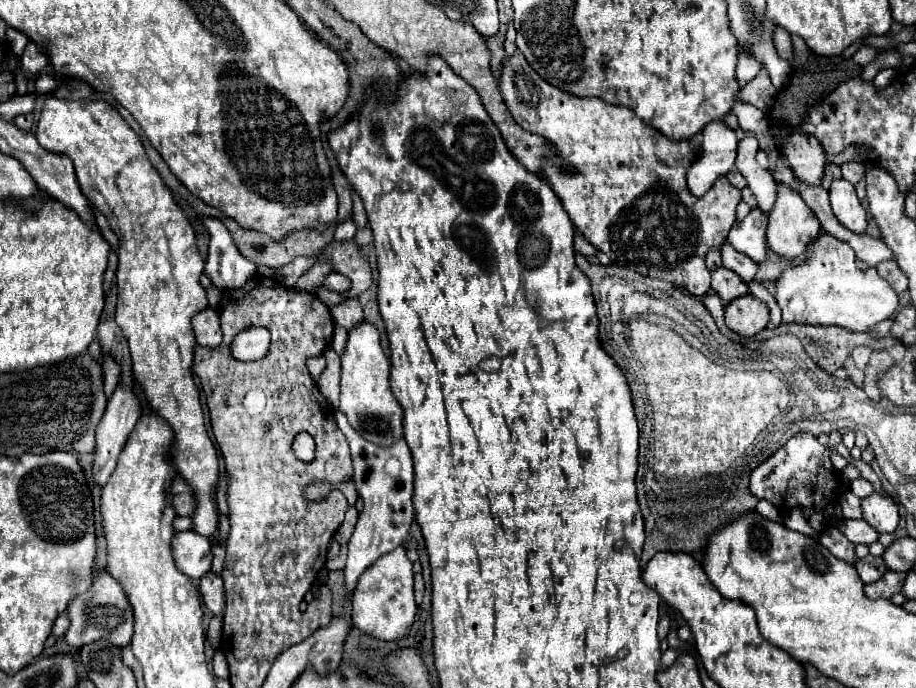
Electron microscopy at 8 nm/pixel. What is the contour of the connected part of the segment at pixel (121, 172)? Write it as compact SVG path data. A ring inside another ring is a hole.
M51 97L45 101L35 135L39 139L39 145L45 147L47 151L51 149L57 155L65 155L73 159L77 183L83 195L93 205L97 205L97 209L107 217L107 221L111 223L111 229L117 233L121 241L119 269L117 269L119 295L117 295L115 319L129 341L133 375L137 383L141 385L151 405L151 411L167 419L167 423L171 423L175 431L173 463L179 475L195 489L195 497L197 497L197 509L191 517L195 523L195 533L211 537L217 529L217 507L213 501L213 493L217 487L219 457L207 435L203 409L199 401L199 389L195 387L191 377L193 347L195 347L191 317L207 307L205 289L199 283L199 275L203 273L205 260L197 249L191 221L173 199L169 187L163 183L157 169L147 159L137 133L105 101L67 101L67 99Z

